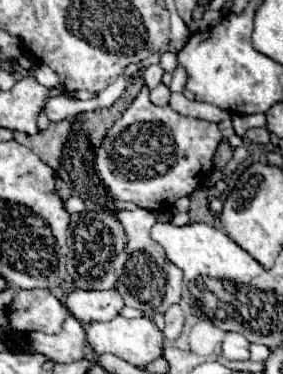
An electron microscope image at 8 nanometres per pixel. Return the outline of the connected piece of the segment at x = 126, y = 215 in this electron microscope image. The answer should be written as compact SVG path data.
M139 208L139 210L121 210L117 218L127 232L127 246L117 256L117 262L115 262L115 276L117 276L115 288L125 298L125 306L139 308L147 316L155 312L163 314L169 306L181 300L183 270L177 268L173 262L169 262L163 246L149 236L151 226L157 222L157 214L151 210Z

